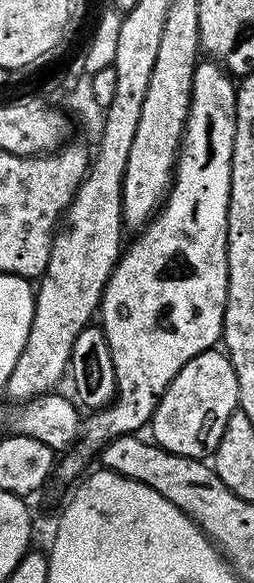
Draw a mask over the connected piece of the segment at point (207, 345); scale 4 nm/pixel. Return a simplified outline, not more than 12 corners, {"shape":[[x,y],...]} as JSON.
{"shape":[[197,62],[172,189],[100,298],[116,397],[55,460],[143,432],[228,300],[236,88]]}

